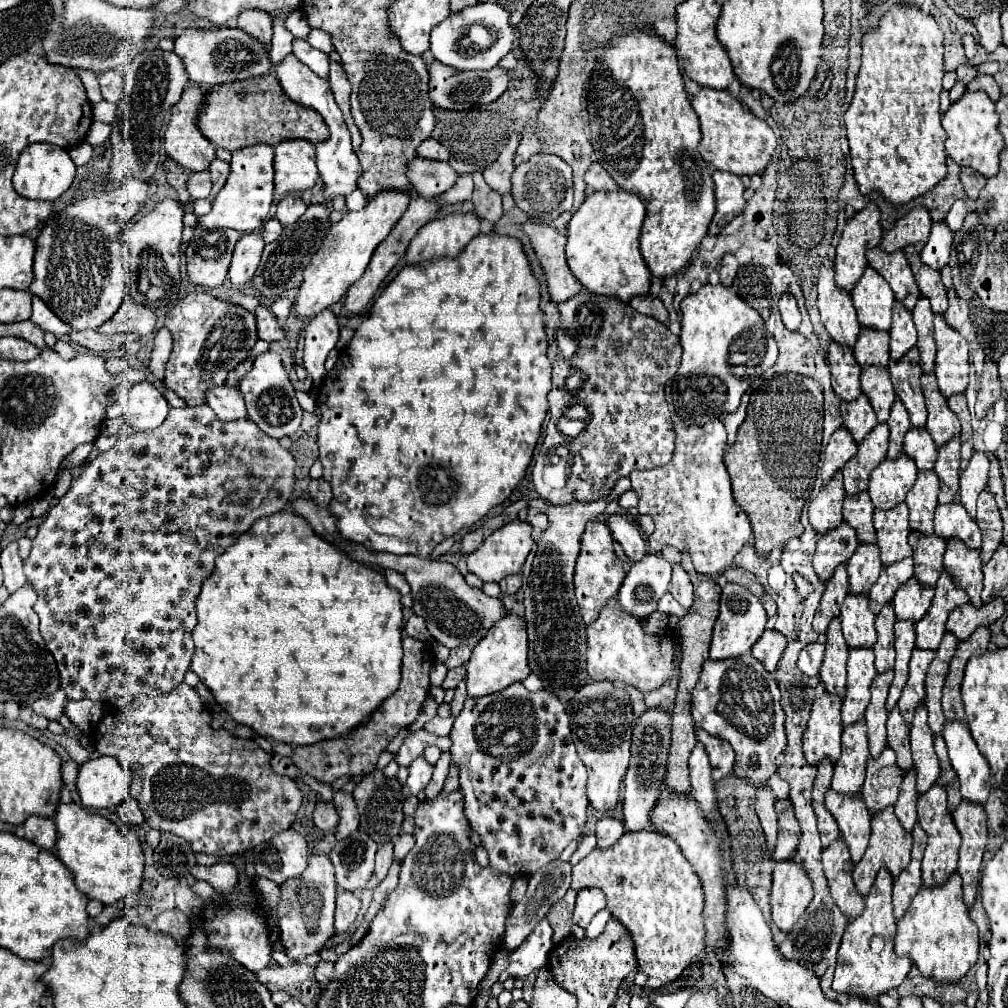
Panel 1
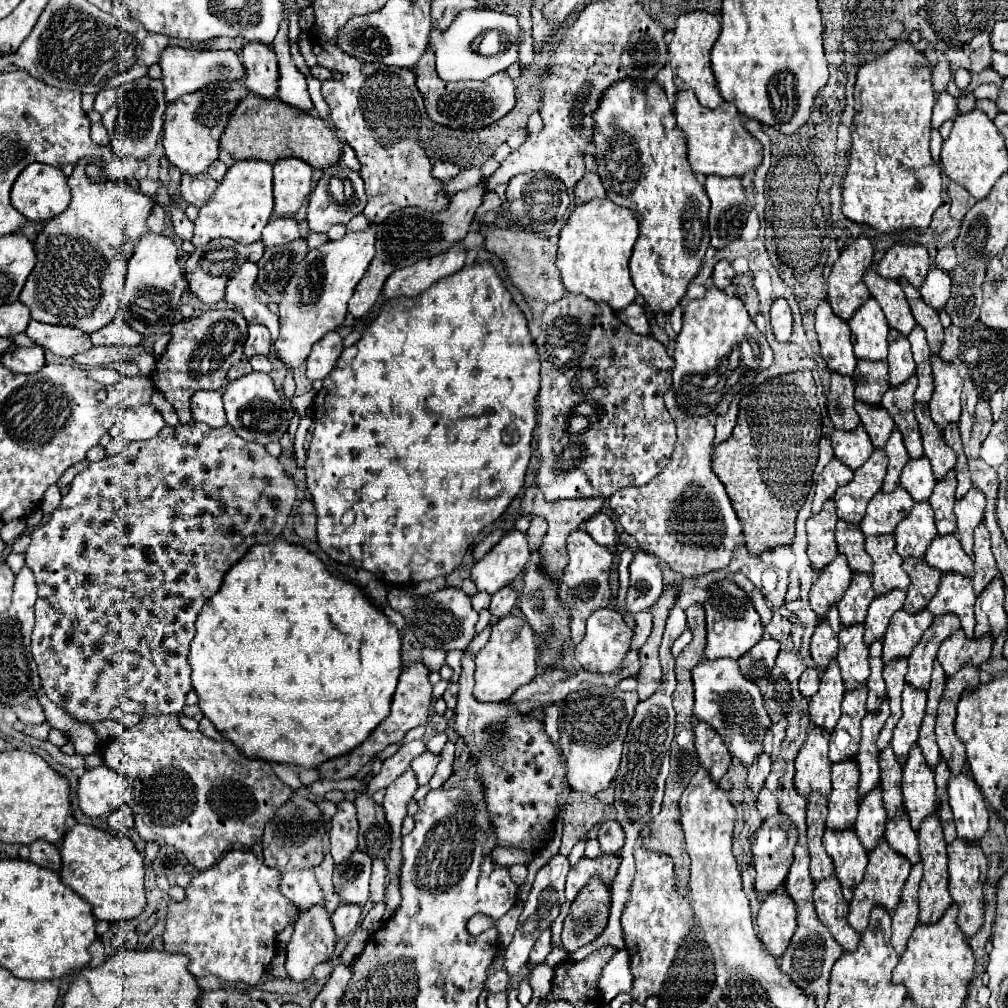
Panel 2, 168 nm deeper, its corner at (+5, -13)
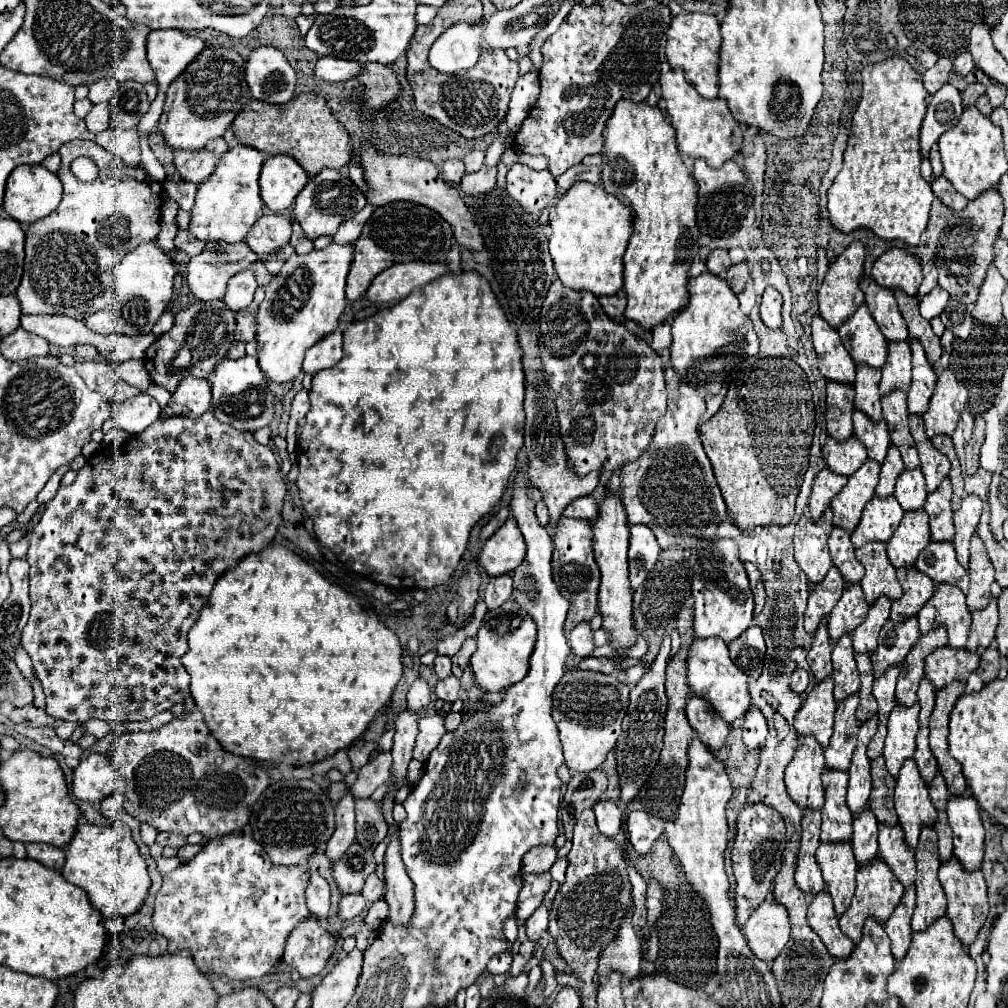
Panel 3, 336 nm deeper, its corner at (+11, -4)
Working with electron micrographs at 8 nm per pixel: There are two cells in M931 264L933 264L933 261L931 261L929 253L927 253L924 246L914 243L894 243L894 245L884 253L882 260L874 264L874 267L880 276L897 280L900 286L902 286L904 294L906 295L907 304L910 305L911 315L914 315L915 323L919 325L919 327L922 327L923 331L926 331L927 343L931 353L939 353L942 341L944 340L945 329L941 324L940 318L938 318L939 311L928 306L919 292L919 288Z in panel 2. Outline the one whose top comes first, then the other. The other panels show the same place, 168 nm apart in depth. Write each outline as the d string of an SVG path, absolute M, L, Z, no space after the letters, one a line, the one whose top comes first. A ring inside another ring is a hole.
M894 243L874 267L883 278L908 279L912 286L919 289L931 264L933 261L924 246L914 243Z
M898 279L897 281L906 295L907 304L910 305L911 315L914 315L915 323L922 327L923 331L926 331L931 353L939 353L945 335L945 329L938 318L939 311L924 302L919 289L912 286L908 279Z

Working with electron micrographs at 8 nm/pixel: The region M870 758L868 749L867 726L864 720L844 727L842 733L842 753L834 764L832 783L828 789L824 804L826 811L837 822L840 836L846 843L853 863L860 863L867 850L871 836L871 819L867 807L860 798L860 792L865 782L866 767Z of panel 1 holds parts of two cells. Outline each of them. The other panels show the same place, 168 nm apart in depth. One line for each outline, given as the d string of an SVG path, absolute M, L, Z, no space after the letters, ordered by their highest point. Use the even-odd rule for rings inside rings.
M864 720L844 727L842 753L834 764L830 789L846 795L860 794L869 758L867 726Z
M828 789L824 804L837 822L840 836L846 843L853 863L860 863L871 836L871 819L867 807L858 795L846 795Z

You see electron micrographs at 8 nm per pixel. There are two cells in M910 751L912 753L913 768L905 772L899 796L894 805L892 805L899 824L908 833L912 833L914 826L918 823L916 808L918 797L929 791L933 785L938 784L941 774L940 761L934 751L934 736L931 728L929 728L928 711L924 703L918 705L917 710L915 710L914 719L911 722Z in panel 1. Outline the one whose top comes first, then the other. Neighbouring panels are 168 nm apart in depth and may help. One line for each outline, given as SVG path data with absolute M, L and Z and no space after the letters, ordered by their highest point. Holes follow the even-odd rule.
M924 703L918 705L910 726L910 751L916 772L917 793L921 796L938 784L940 761L934 751L934 736L928 724L928 711Z
M912 768L905 772L899 796L892 805L899 824L908 833L912 833L914 826L918 823L916 805L919 796L916 788L916 772Z

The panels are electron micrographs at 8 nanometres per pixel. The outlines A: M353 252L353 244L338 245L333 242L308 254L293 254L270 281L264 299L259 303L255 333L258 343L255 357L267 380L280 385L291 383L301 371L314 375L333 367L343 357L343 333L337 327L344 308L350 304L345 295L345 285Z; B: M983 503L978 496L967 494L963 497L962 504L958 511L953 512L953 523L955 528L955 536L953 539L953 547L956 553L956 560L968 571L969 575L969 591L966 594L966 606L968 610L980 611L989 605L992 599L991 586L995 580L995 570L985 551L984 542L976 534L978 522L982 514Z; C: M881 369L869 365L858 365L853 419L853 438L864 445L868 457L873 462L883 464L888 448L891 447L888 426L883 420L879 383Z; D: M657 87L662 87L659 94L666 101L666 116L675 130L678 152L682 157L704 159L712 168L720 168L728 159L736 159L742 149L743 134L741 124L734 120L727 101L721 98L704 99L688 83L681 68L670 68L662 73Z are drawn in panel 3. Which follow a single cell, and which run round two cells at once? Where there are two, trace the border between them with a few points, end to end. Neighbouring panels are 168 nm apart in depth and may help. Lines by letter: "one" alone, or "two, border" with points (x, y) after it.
A: two, border (337, 330), (316, 342), (305, 352), (302, 360), (303, 369)
B: two, border (975, 533), (970, 538), (968, 544), (968, 570)
C: two, border (855, 410), (861, 410), (874, 422), (882, 420)
D: one

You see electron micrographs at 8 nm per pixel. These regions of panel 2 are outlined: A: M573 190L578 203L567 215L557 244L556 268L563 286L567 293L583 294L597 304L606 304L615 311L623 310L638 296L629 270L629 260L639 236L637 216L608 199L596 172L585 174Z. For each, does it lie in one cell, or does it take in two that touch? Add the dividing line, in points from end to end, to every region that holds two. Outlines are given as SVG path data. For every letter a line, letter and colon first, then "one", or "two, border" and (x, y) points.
A: two, border (607, 197), (596, 197), (578, 202)

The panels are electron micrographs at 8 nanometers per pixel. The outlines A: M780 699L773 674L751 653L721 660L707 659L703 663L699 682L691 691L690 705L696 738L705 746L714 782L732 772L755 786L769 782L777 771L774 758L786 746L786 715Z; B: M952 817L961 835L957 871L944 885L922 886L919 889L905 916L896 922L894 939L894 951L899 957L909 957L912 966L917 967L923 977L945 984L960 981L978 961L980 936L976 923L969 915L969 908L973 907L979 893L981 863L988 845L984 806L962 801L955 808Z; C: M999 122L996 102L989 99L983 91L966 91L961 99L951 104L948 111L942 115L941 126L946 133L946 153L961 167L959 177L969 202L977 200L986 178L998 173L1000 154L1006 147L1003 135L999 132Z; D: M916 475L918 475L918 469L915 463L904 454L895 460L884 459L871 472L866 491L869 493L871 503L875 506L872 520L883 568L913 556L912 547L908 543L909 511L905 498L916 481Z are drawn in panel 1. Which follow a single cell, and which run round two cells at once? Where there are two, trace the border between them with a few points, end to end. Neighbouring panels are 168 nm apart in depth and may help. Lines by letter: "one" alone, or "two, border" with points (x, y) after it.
A: two, border (696, 729), (702, 728), (715, 734), (730, 745), (734, 754), (733, 771)
B: two, border (956, 871), (961, 879), (962, 901), (968, 908)
C: two, border (961, 168), (969, 166), (985, 178)
D: two, border (904, 502), (887, 510), (878, 508), (875, 510)

